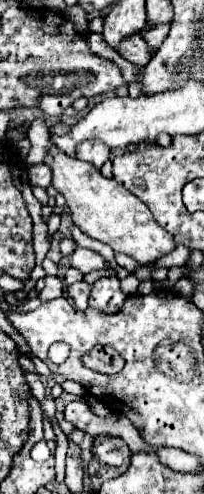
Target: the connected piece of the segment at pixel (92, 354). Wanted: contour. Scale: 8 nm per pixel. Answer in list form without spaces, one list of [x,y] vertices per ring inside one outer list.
[[[94,347],[84,357],[82,363],[96,373],[118,373],[124,367],[122,355],[112,347]]]

